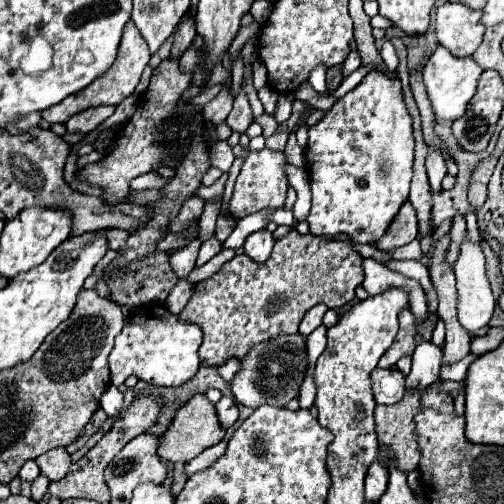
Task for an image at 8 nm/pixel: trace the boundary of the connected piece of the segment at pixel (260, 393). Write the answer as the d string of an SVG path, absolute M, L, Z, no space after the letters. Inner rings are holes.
M278 334L270 340L256 344L240 362L240 370L230 382L234 398L250 408L258 408L268 402L276 408L286 408L290 400L300 396L300 386L304 382L308 368L306 340L302 334Z

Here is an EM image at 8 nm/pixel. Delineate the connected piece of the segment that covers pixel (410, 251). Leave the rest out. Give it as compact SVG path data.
M417 239L390 252L390 254L396 260L421 260L423 257L423 252Z

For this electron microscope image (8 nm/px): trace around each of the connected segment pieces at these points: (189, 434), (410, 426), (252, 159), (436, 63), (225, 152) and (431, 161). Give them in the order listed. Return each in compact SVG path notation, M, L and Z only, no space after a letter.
M196 394L190 402L186 402L172 420L168 432L162 436L162 444L158 448L158 454L164 462L188 462L198 456L198 452L218 444L224 438L226 430L220 426L216 416L216 406L206 398L206 394Z
M424 390L406 392L406 396L394 406L376 406L376 434L382 444L378 450L378 460L388 466L386 450L392 450L396 456L396 466L404 472L416 470L420 462L420 452L414 436L414 414L420 412L420 396Z
M260 150L260 152L250 152L246 162L242 164L242 170L238 174L234 194L228 202L228 212L236 220L260 212L260 210L280 210L284 208L286 202L286 190L288 190L288 178L286 178L286 154L276 152L276 150Z
M438 46L436 52L432 54L432 58L428 60L426 68L424 68L424 84L426 84L426 90L428 90L436 118L450 120L450 122L460 118L466 112L466 106L476 92L478 78L482 72L484 70L474 62L472 56L458 58L458 56L452 56L452 52L446 50L444 46Z
M216 142L210 148L210 164L216 168L222 168L222 172L226 172L234 162L234 154L232 148L226 142Z
M432 150L426 158L426 170L428 170L428 178L430 178L430 186L432 192L440 192L440 182L446 176L446 160L442 156L442 152Z

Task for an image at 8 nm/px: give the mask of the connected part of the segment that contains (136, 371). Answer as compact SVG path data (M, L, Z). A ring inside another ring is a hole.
M148 304L134 308L116 336L114 350L110 352L110 380L120 386L128 376L152 382L154 386L182 386L188 382L198 366L198 348L202 344L202 328L194 322L182 322L164 304Z

